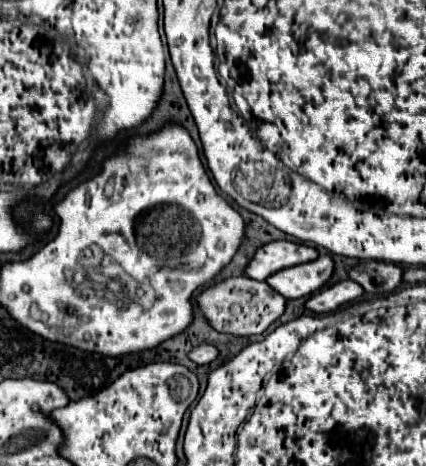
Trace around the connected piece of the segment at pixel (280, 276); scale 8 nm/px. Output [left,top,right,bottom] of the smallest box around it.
[267,254,335,298]

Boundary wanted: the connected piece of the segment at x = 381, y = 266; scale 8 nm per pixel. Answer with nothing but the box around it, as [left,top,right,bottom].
[349,262,403,294]

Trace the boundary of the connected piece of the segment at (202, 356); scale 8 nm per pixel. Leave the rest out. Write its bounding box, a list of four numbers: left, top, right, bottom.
[189,344,219,364]

